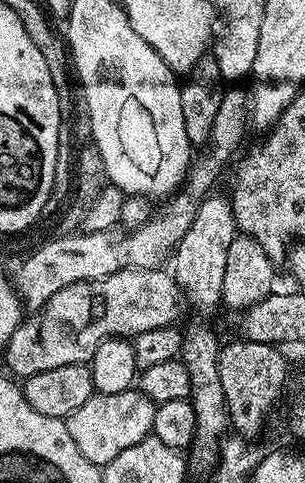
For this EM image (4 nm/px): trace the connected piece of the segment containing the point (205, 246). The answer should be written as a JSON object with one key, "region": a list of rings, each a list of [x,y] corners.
{"region":[[[219,192],[213,193],[198,208],[198,216],[194,216],[194,224],[190,224],[190,232],[182,236],[171,259],[171,273],[180,291],[184,293],[189,307],[197,306],[200,310],[212,310],[221,305],[222,276],[226,276],[226,252],[230,252],[230,244],[238,237],[231,201]]]}

